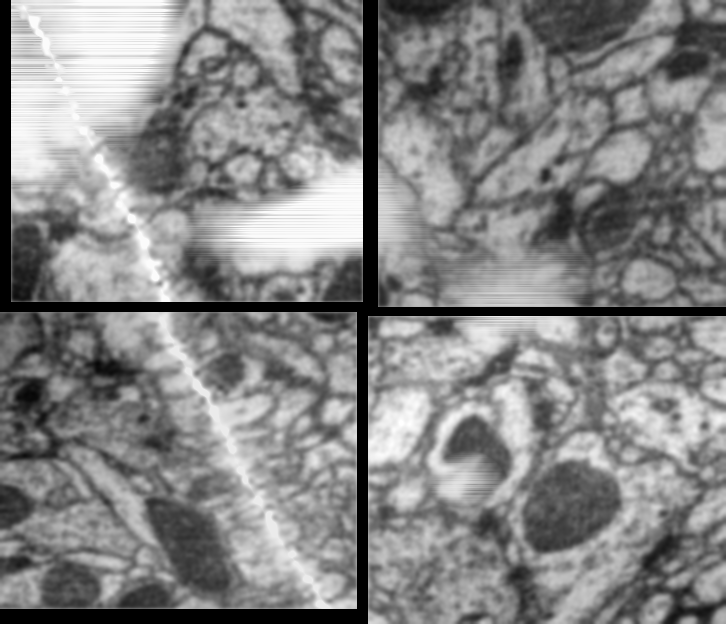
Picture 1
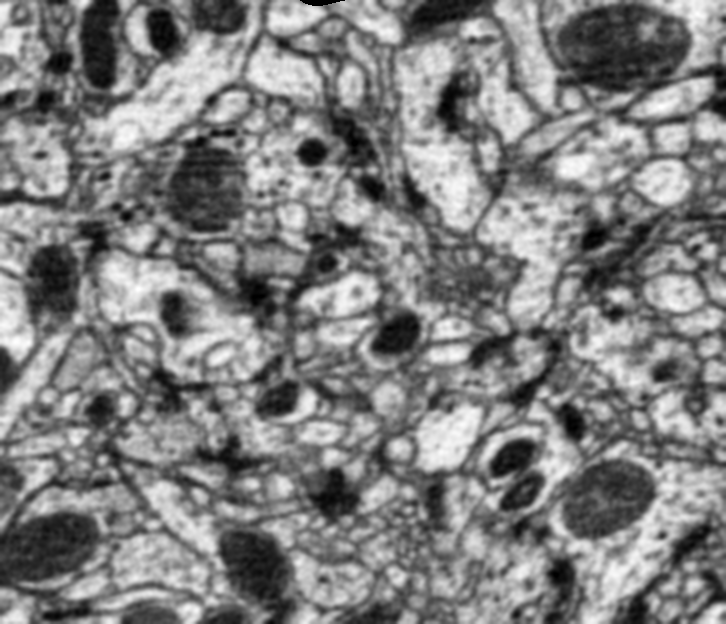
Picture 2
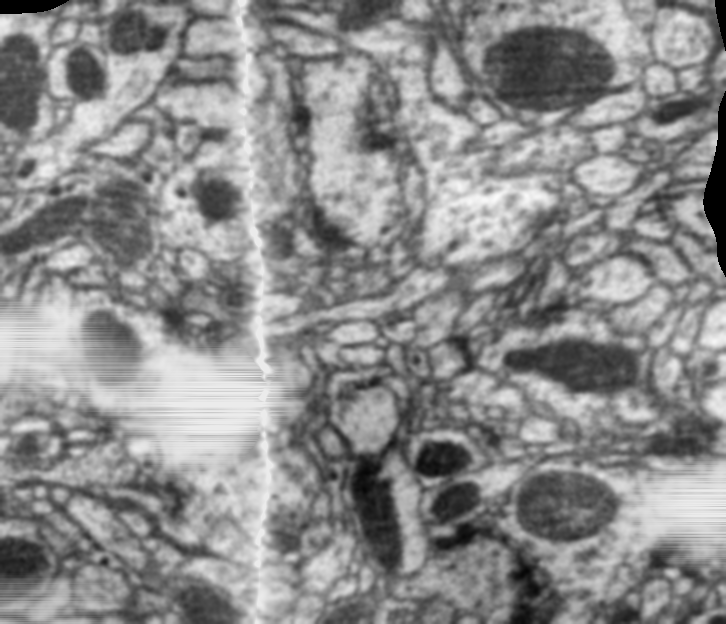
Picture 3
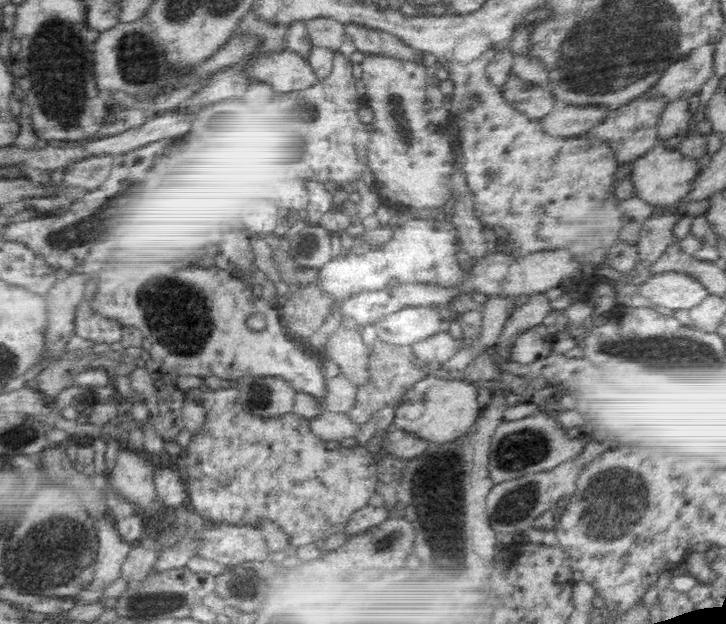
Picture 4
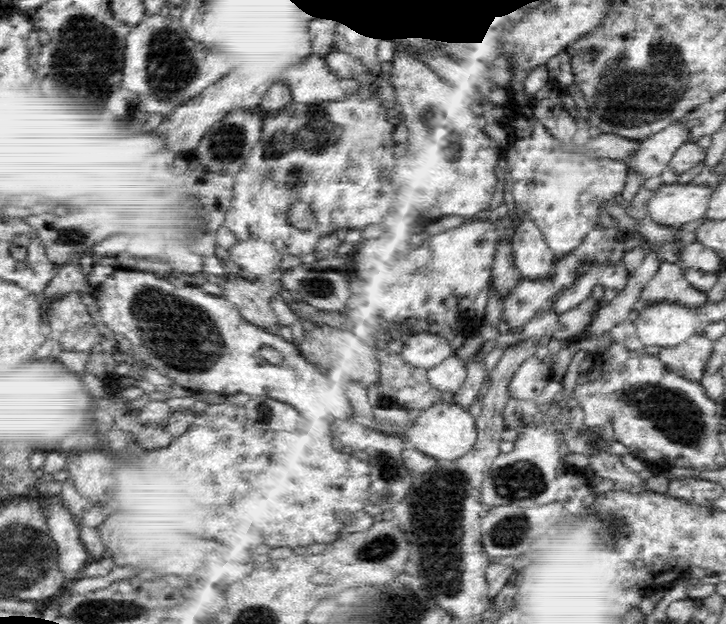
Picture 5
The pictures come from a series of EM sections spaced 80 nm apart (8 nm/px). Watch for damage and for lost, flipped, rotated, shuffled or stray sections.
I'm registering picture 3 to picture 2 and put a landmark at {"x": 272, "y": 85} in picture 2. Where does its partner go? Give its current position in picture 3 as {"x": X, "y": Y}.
{"x": 183, "y": 115}

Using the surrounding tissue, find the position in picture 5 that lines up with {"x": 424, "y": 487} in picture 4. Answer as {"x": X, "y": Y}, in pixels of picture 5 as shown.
{"x": 420, "y": 505}

